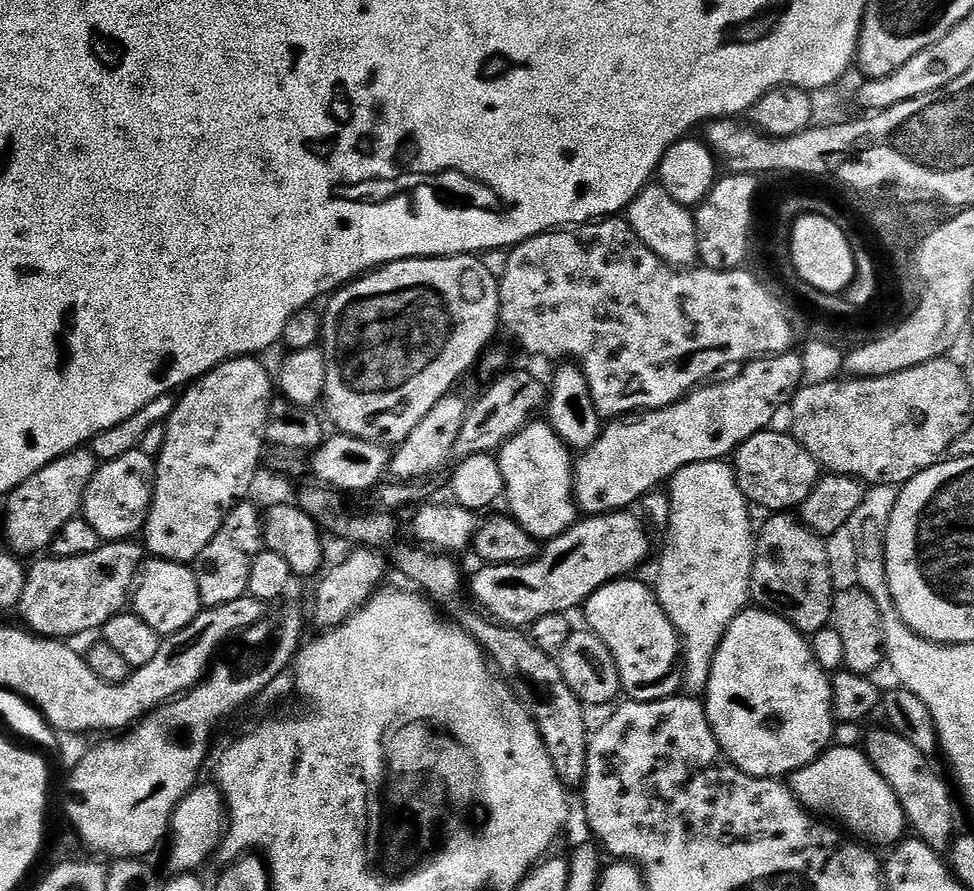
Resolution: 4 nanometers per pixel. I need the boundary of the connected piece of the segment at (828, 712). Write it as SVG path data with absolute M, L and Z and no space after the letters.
M749 606L730 622L710 670L704 710L727 763L751 776L788 778L827 752L832 740L832 682L818 666L805 633L759 606Z

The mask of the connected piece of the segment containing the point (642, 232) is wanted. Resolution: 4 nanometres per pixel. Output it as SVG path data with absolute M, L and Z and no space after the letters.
M652 182L643 188L638 198L634 198L634 202L628 205L626 219L643 244L673 268L686 268L699 261L700 247L693 209L687 204L679 204L664 189L663 184Z

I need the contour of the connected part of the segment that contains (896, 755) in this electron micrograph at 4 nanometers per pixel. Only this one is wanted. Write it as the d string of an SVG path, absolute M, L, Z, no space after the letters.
M888 726L876 728L868 736L868 741L862 744L863 751L868 761L876 767L878 774L886 778L886 786L894 790L898 802L904 811L904 818L909 829L912 828L915 835L926 846L930 846L935 852L947 853L954 843L957 835L956 829L956 804L952 801L953 789L949 781L936 773L936 768L931 764L932 760L926 753L922 753L917 747L904 738L902 734L895 732Z

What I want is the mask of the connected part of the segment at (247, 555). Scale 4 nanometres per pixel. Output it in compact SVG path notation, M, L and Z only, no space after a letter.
M241 502L232 507L218 534L210 538L210 546L206 546L206 550L202 550L202 554L194 561L198 594L204 608L217 608L248 595L250 566L254 566L254 558L258 558L265 547L262 512L248 503Z

